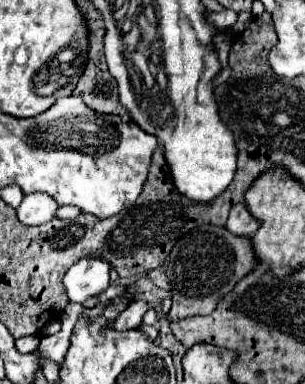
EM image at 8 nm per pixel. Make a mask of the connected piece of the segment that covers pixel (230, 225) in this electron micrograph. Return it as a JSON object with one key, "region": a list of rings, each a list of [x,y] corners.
{"region":[[[244,202],[240,204],[234,204],[232,210],[230,210],[230,216],[228,216],[228,222],[226,222],[226,228],[236,234],[236,236],[254,236],[256,230],[260,228],[260,220],[256,220],[248,206]]]}

